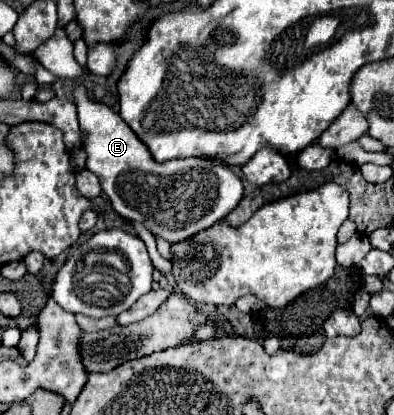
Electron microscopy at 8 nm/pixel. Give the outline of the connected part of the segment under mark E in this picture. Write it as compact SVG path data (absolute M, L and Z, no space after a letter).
M84 86L76 88L74 98L80 128L86 132L86 170L98 176L112 208L122 218L142 222L152 234L174 244L226 218L242 200L240 178L230 166L208 158L178 158L158 164L148 146L124 124L120 114L100 102L88 100Z

